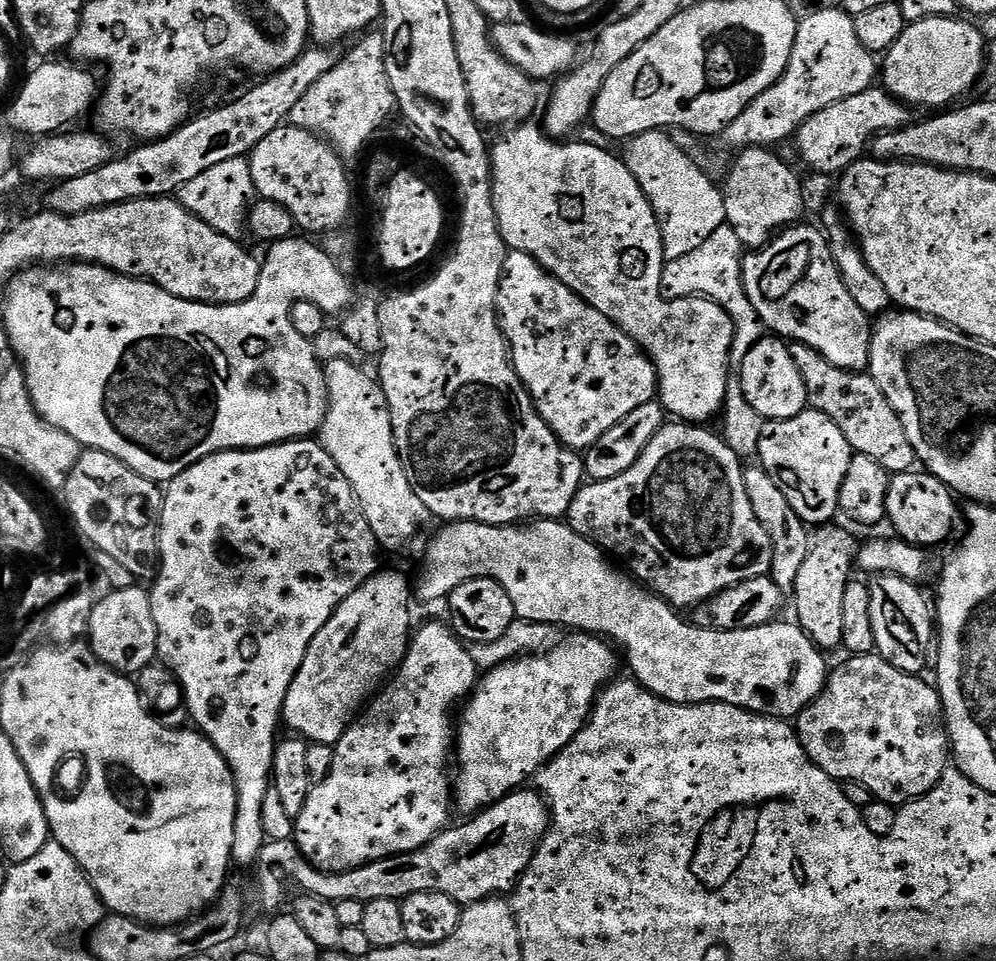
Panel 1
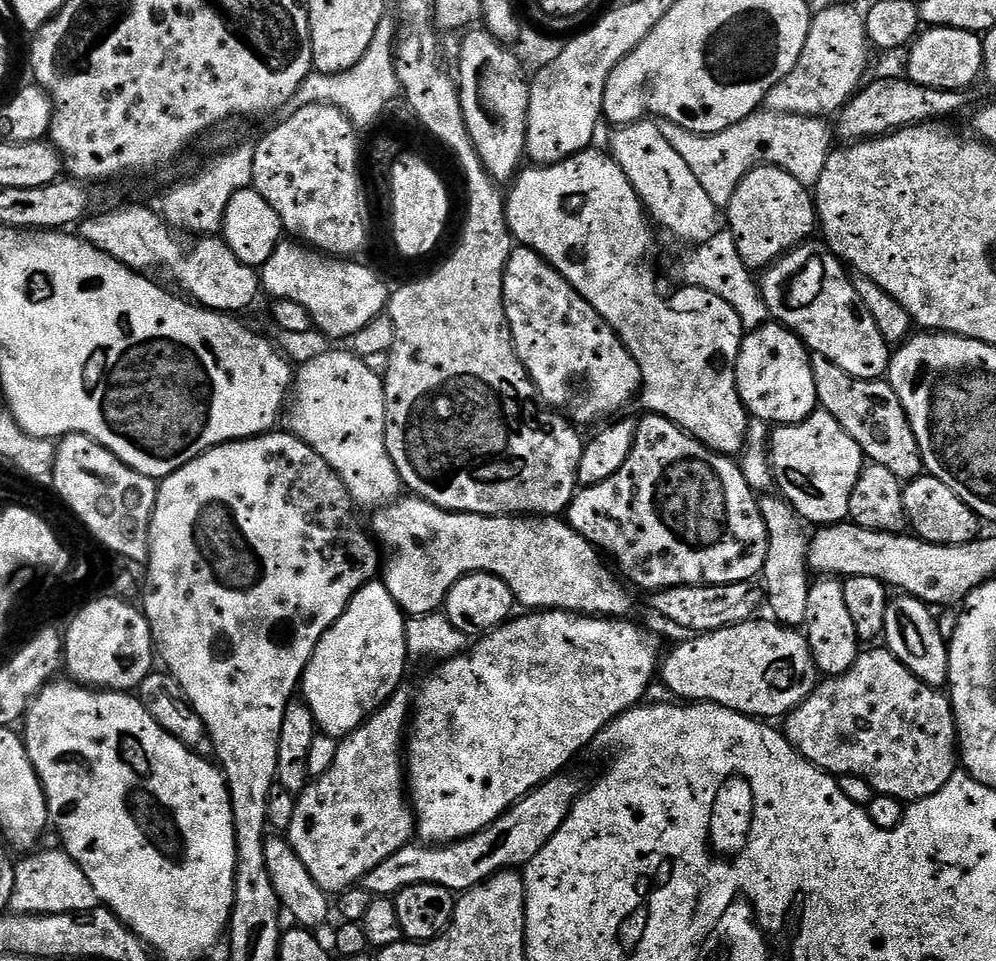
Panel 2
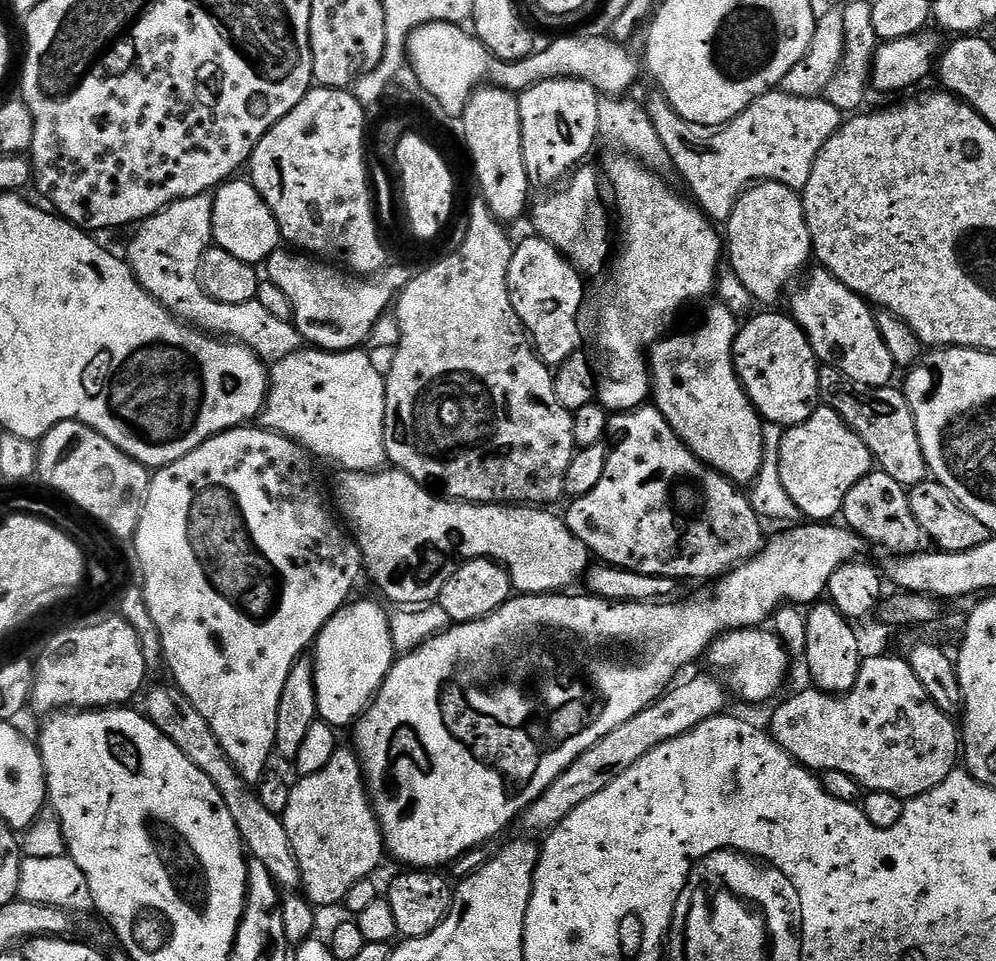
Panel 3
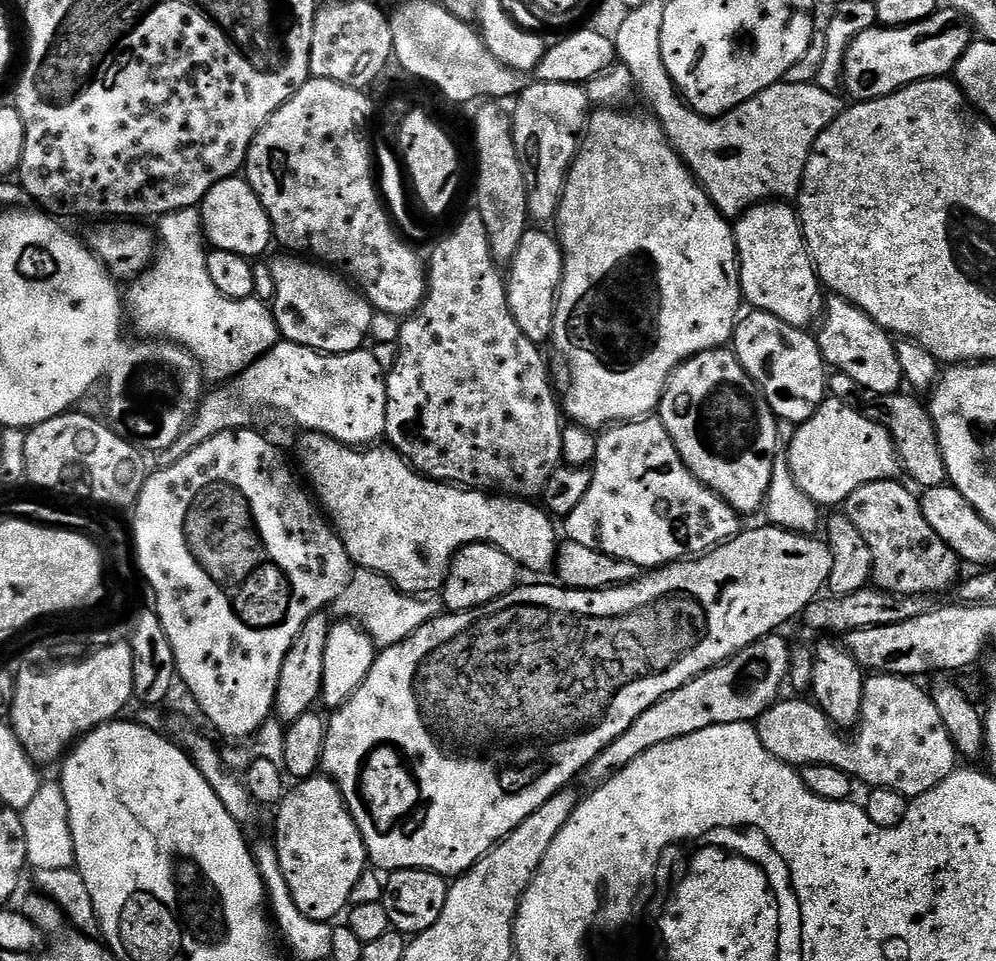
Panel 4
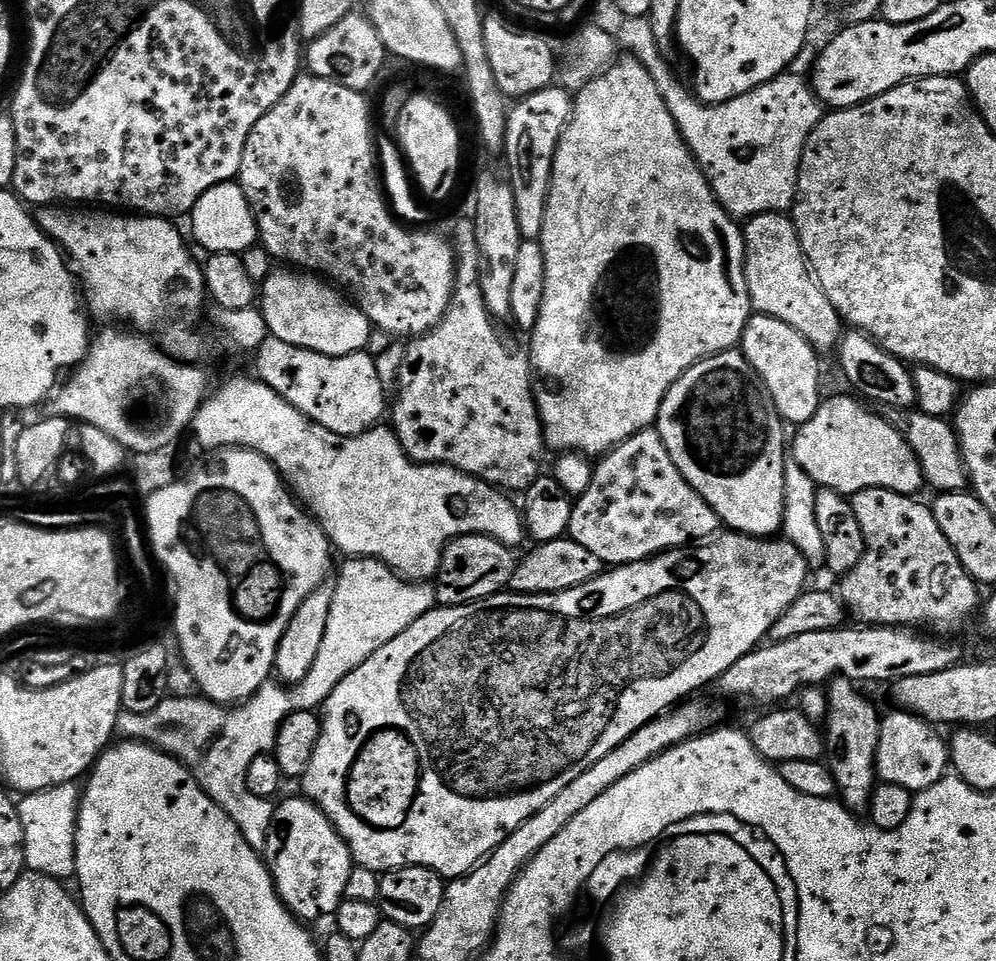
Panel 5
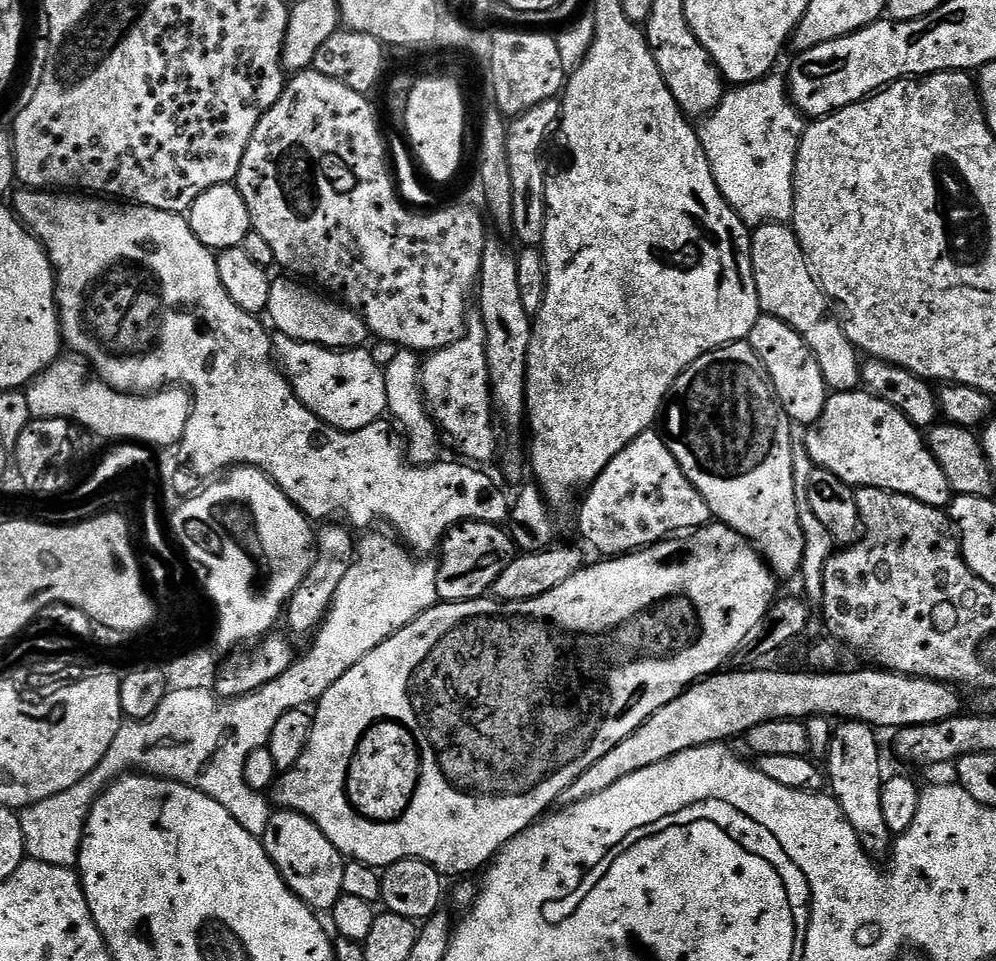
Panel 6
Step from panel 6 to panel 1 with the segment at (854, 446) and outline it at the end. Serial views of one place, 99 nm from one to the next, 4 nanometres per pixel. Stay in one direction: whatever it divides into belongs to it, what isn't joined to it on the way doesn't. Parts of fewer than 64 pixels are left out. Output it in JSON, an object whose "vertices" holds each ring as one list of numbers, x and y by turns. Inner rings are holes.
{"vertices":[[805,410,789,420,769,420,762,426,759,463,776,479,786,502,809,526,827,525,828,519,837,515,842,478,850,470,853,455,846,434,826,414,815,410]]}

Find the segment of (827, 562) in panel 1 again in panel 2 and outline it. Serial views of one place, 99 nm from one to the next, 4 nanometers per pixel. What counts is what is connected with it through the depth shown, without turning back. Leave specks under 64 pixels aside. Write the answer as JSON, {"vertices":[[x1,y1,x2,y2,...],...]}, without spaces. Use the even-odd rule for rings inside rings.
{"vertices":[[820,578,809,587,806,598,806,639,816,663,817,673,825,677,841,676,854,666,862,651,861,641,856,639,854,622,846,611,844,586,836,578]]}

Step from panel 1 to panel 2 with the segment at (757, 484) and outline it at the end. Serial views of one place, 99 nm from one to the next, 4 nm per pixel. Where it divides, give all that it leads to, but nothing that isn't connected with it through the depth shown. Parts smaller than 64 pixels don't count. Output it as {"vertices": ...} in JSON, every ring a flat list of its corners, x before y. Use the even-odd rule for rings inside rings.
{"vertices":[[768,494,759,501,762,522,766,522,766,534,768,535,768,553,762,573,762,587,766,593,766,608,769,608,771,619,775,623,793,630,806,625,806,598,810,587,810,569,808,567,808,542,810,539,809,529,800,515,794,511,787,500,776,494]]}

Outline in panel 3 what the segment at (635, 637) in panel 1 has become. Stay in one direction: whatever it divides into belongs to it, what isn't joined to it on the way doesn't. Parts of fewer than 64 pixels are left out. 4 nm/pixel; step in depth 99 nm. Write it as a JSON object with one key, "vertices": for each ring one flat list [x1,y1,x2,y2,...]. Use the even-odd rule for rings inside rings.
{"vertices":[[399,470,341,471,339,475,335,507,338,512,340,507,339,515,348,519,347,527,354,533,367,575,372,575,373,582,393,600,393,605,419,606,439,601,442,586,468,560,495,560,504,565,512,577,513,589,529,596,563,593,590,567,588,547,552,510,540,506,465,504,462,500,441,498],[763,627,729,630,717,638,706,653,706,660,714,667,721,668,724,672,732,672,731,691,735,695,737,692,748,704,764,704,772,699,775,701,781,695,780,687,788,676,788,649,775,631,764,631]]}

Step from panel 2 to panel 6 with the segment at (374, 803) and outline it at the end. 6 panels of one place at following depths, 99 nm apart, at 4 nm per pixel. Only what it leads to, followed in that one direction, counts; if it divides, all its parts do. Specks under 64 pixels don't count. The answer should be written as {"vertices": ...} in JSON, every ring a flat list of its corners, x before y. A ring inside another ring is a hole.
{"vertices":[[276,810,270,818,270,826,266,826,262,843,289,890,317,913,331,913,334,902,338,902,344,891,342,874,346,860,330,842,330,838,326,838,326,834,322,834,322,830,318,830,310,818,297,812]]}

